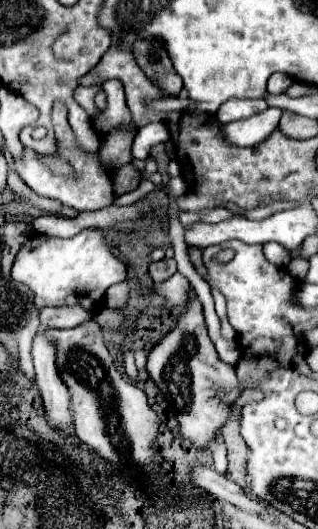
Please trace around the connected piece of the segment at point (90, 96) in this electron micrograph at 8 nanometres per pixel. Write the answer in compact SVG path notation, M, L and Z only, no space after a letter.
M92 85L89 87L78 86L74 91L74 98L86 109L90 117L94 117L98 111L94 103L94 97L99 89L100 85Z

